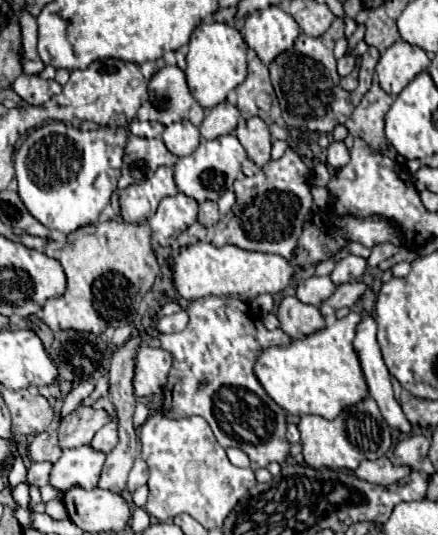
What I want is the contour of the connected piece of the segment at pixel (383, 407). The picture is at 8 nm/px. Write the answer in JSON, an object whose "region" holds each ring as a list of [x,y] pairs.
{"region":[[[369,312],[361,314],[361,322],[359,322],[357,334],[355,334],[355,350],[359,354],[361,370],[367,380],[369,396],[375,398],[375,402],[377,402],[381,414],[385,416],[385,420],[389,422],[389,426],[393,426],[395,430],[405,432],[405,434],[411,432],[409,420],[405,418],[401,406],[393,398],[391,376],[389,376],[389,370],[383,362],[383,356],[381,356],[381,350],[377,344],[375,320]]]}

